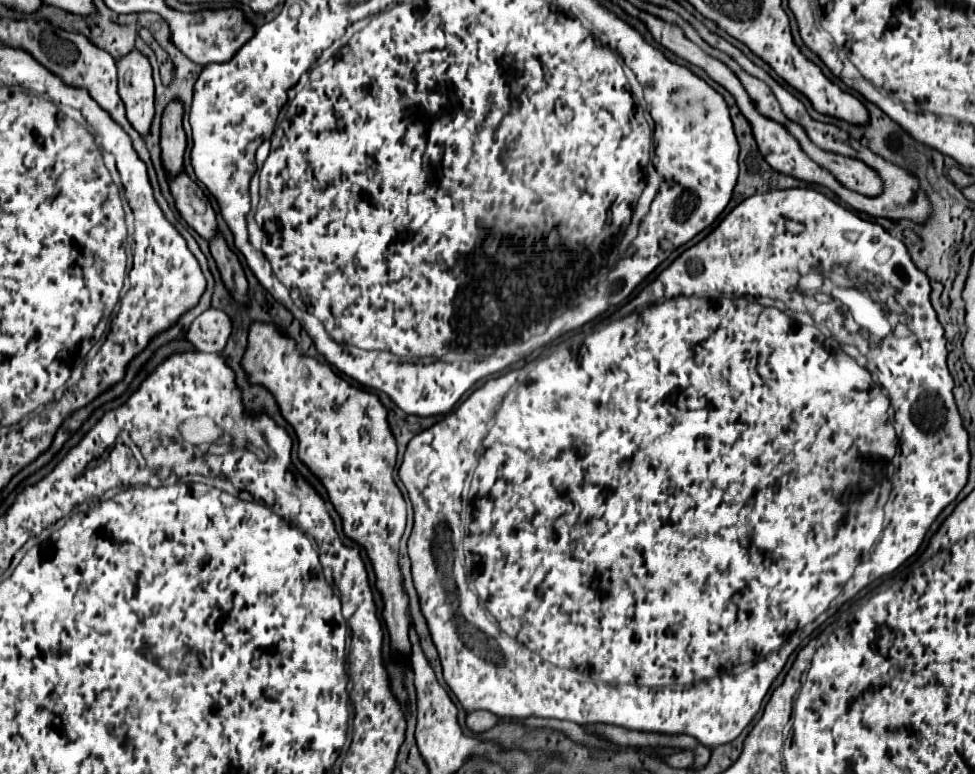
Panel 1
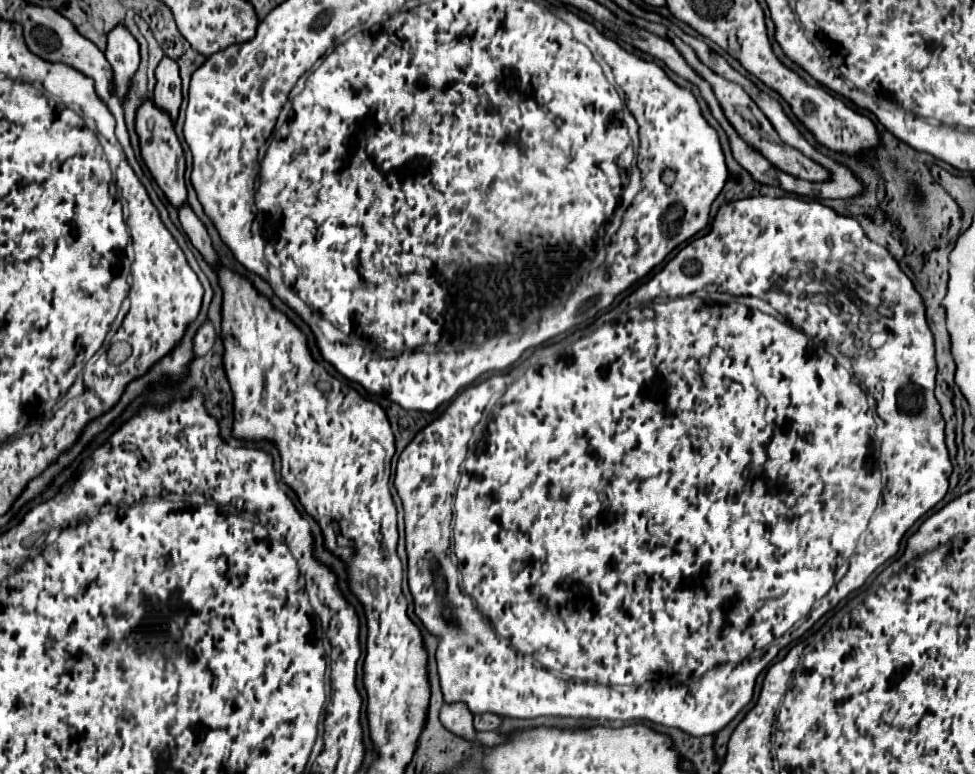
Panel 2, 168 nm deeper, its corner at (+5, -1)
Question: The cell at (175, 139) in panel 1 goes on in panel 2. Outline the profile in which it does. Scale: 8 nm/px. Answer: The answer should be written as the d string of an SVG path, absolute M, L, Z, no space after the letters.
M164 56L156 68L156 88L154 88L154 102L162 110L170 114L172 120L178 118L178 108L182 102L180 92L180 74L178 66L172 58Z

